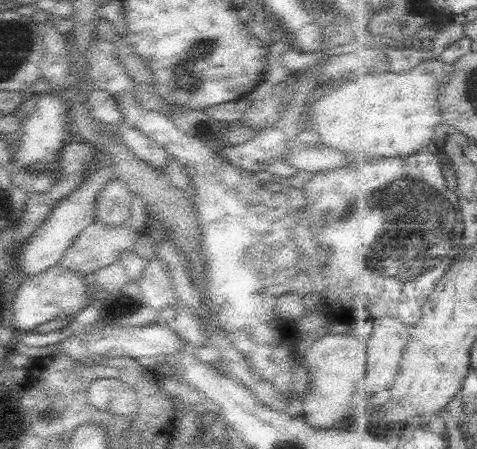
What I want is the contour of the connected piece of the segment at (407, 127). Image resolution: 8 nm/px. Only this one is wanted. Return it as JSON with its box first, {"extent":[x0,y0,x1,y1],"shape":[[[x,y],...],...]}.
{"extent":[306,57,455,158],"shape":[[[426,57],[420,66],[409,70],[406,74],[390,70],[388,74],[356,74],[348,78],[348,84],[332,90],[332,94],[324,96],[316,104],[311,102],[309,120],[306,129],[313,130],[322,138],[324,146],[332,146],[344,154],[368,156],[368,158],[398,158],[410,156],[412,152],[418,154],[424,148],[433,148],[438,138],[436,126],[442,124],[442,103],[440,103],[441,88],[447,83],[451,72],[455,69],[454,63],[441,62],[436,58]]]}

